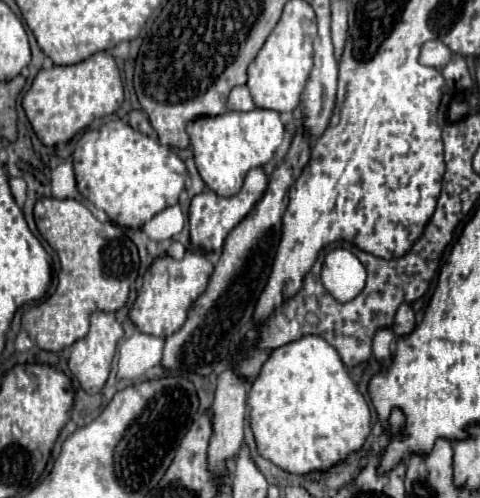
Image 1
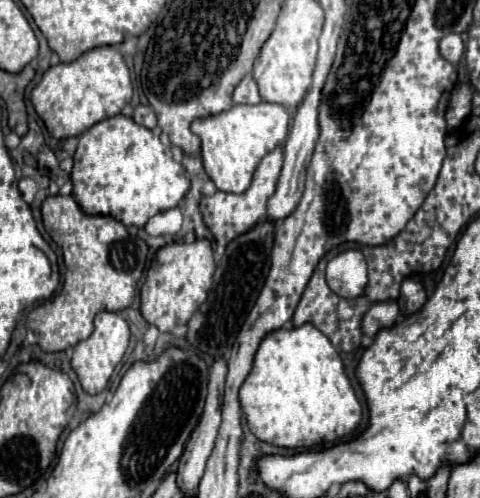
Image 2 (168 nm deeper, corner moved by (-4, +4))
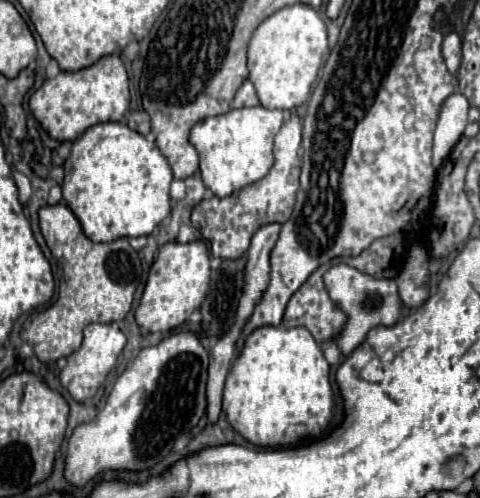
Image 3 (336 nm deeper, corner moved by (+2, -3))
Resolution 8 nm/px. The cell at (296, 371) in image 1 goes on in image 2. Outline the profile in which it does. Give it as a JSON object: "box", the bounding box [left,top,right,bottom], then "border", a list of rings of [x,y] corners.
{"box":[240,323,362,449],"border":[[[310,323],[292,329],[276,329],[264,337],[256,351],[254,367],[240,387],[240,405],[248,415],[250,431],[260,441],[286,449],[310,449],[322,443],[334,443],[350,435],[362,421],[362,405],[344,373],[338,351],[332,347],[330,339]]]}

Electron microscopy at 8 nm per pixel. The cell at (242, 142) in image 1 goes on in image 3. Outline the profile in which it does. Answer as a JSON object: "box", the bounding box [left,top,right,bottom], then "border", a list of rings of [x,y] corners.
{"box":[190,106,282,196],"border":[[[264,106],[238,108],[198,122],[190,132],[190,142],[200,154],[200,174],[204,184],[216,196],[230,196],[266,176],[274,164],[272,144],[282,122],[282,110],[270,110]]]}

